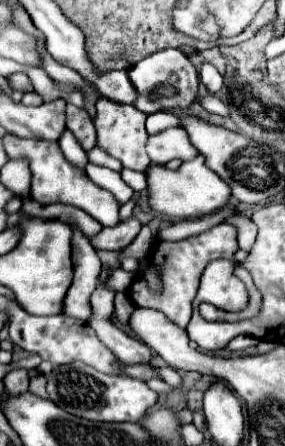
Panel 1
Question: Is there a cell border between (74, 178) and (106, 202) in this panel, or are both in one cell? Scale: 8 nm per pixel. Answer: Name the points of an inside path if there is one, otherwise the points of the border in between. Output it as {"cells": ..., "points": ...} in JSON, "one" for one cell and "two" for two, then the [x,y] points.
{"cells":"one","points":[[92,192]]}

